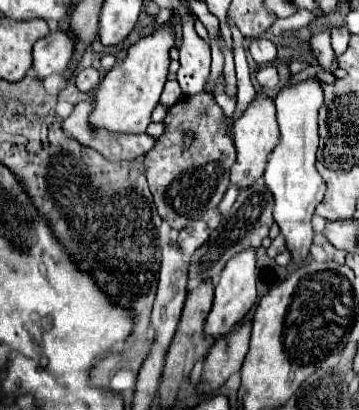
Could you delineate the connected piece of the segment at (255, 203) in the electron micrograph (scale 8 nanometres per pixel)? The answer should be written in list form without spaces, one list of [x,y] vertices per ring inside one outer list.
[[[258,181],[250,189],[240,191],[232,209],[224,215],[220,225],[210,233],[208,241],[192,255],[190,271],[188,271],[188,289],[194,289],[204,279],[218,281],[218,277],[220,277],[228,259],[232,259],[236,253],[240,253],[248,247],[260,247],[262,239],[268,237],[270,227],[274,225],[272,209],[274,209],[274,199],[270,197],[270,191],[266,189],[264,181]]]

